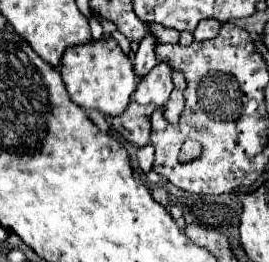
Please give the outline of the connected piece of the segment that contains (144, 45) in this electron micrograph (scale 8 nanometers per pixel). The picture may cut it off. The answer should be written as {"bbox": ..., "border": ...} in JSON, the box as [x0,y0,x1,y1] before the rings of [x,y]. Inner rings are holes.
{"bbox":[134,36,158,78],"border":[[[144,36],[144,40],[138,44],[138,52],[134,58],[134,70],[138,78],[144,78],[156,66],[158,58],[154,56],[154,46],[156,46],[156,40],[152,36]]]}

